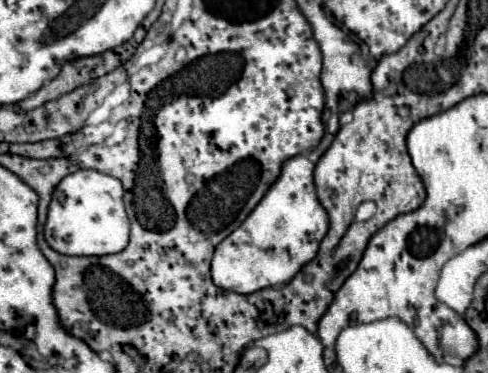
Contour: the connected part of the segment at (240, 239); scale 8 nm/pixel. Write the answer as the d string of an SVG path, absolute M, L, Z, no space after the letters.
M325 135L313 151L287 159L279 179L265 193L261 203L229 237L215 247L211 277L217 287L249 295L265 287L289 283L293 275L297 275L297 271L301 271L301 267L317 255L319 243L329 229L329 217L317 201L313 169L327 147L329 139Z

